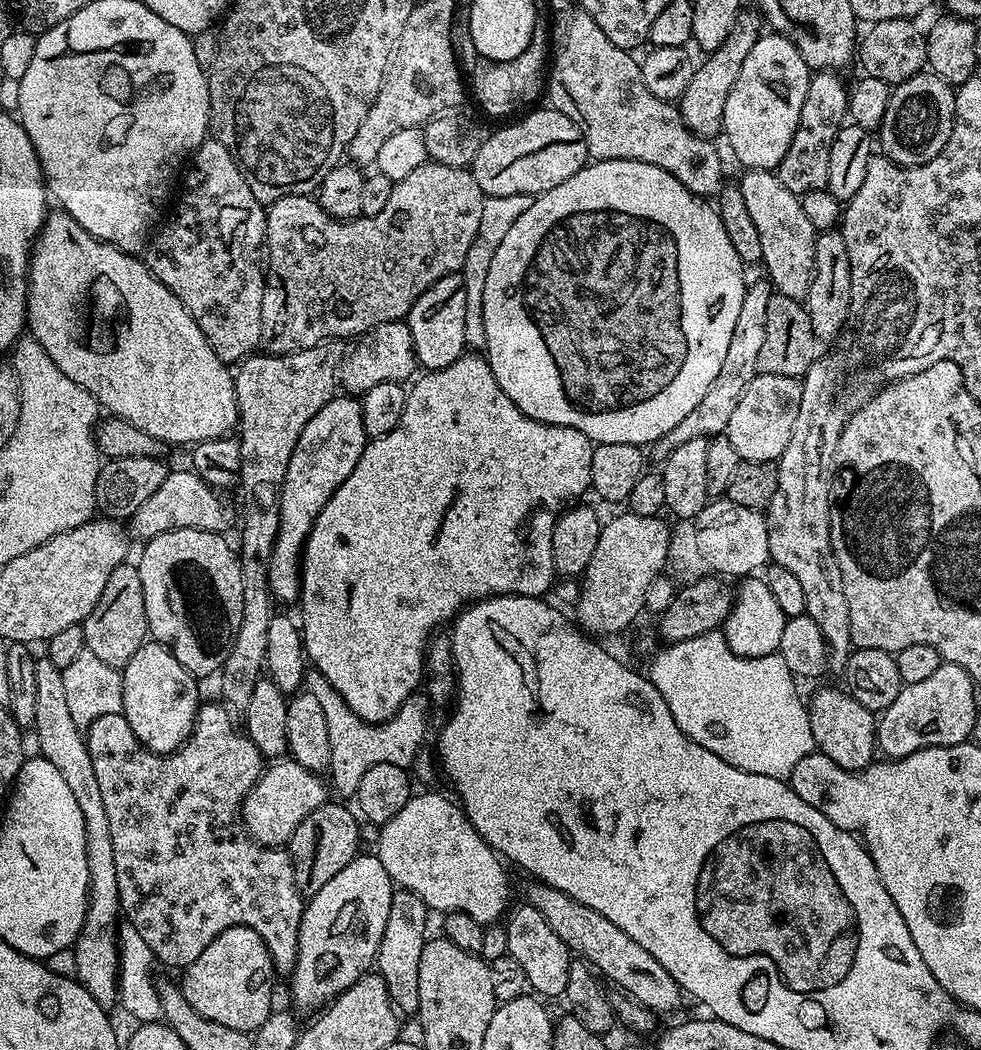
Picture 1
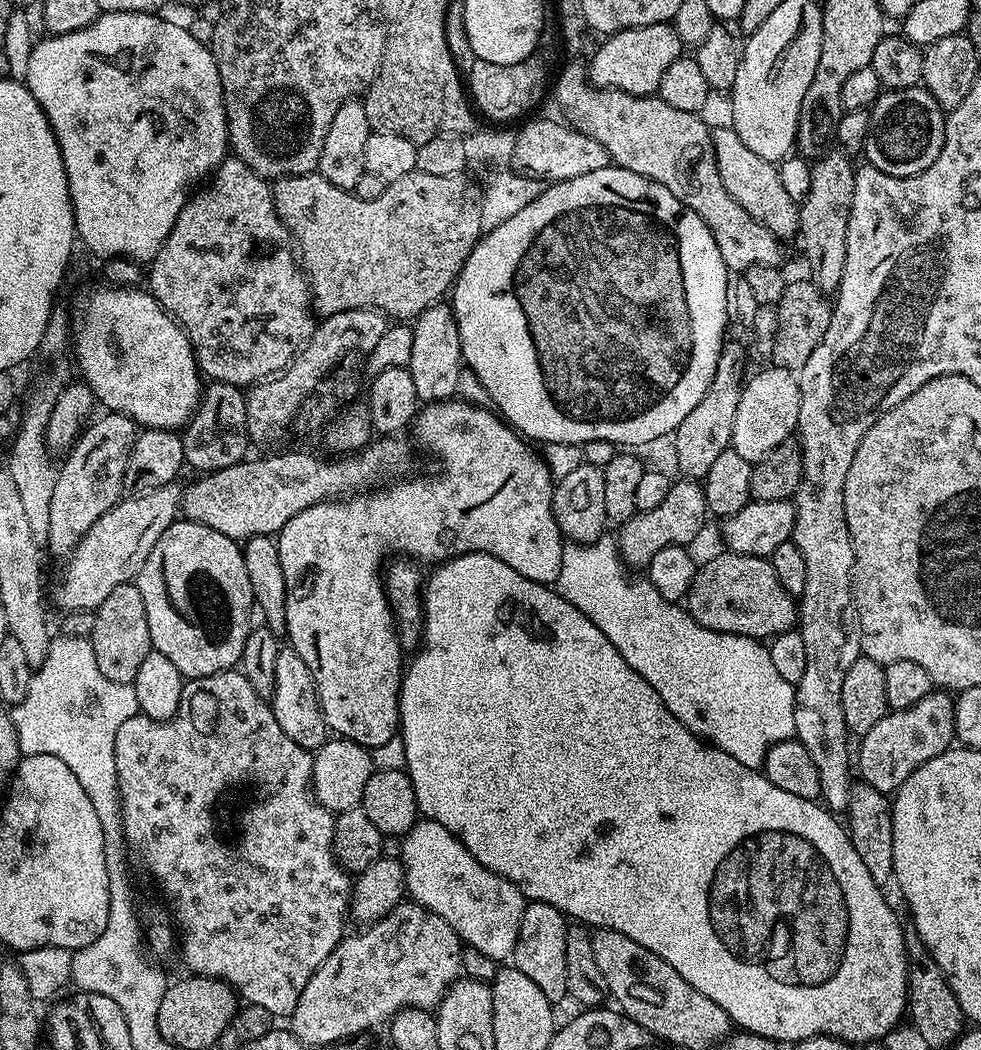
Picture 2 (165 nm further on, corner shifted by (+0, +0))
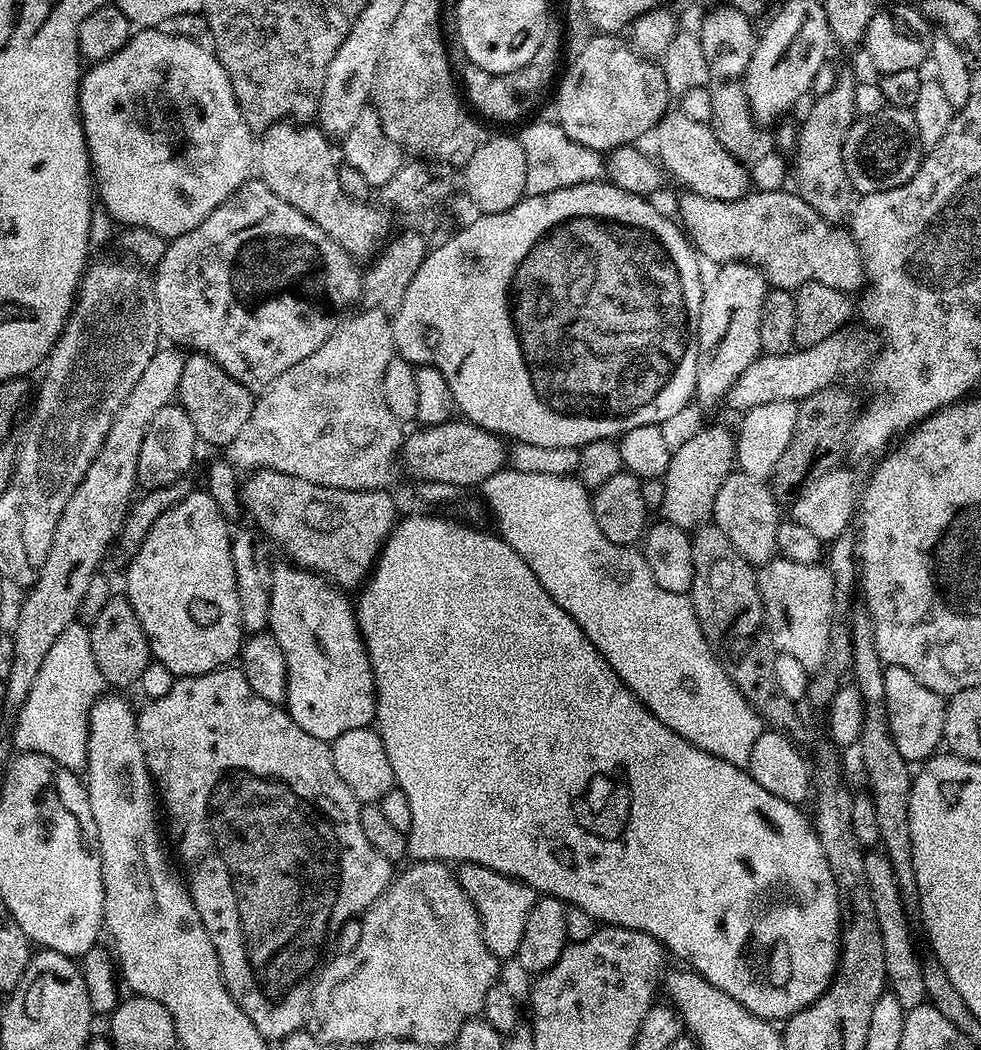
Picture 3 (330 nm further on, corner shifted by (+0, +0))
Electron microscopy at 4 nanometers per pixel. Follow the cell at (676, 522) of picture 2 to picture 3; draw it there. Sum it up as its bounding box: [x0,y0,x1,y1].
[659,427,736,530]

